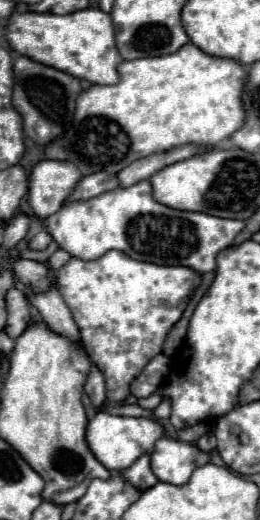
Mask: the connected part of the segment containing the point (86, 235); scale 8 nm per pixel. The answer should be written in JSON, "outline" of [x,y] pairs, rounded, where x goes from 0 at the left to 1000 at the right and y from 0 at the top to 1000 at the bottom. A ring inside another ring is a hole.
{"outline":[[[546,346],[500,362],[400,369],[362,385],[238,396],[169,423],[169,438],[238,481],[315,500],[369,500],[415,481],[462,481],[515,500],[623,512],[723,512],[762,527],[792,527],[831,519],[831,488],[900,465],[938,427],[631,396],[585,381],[577,350]]]}

